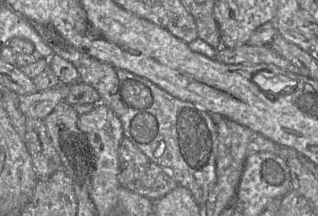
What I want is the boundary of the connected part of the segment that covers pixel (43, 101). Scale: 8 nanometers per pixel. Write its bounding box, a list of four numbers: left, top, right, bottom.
[19,83,70,120]

